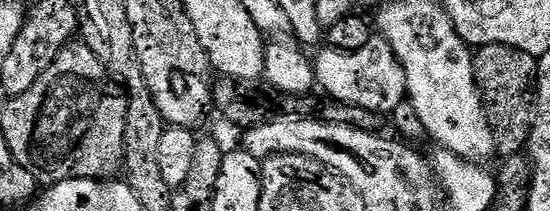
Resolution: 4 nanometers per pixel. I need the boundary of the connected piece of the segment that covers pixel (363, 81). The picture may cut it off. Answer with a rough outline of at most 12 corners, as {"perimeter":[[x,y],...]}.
{"perimeter":[[381,37],[314,56],[315,82],[339,103],[393,113],[407,74]]}

